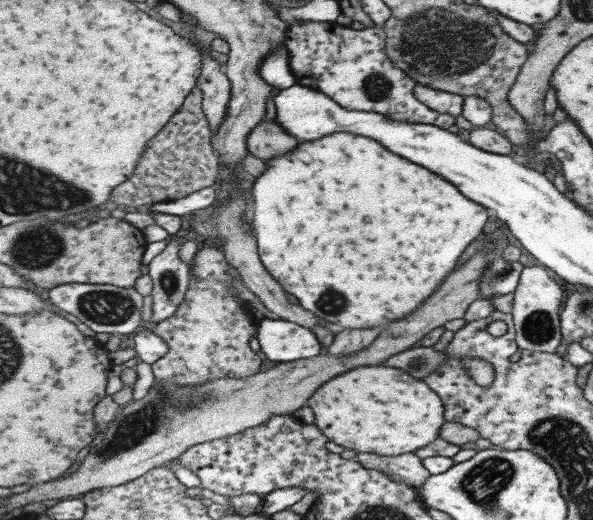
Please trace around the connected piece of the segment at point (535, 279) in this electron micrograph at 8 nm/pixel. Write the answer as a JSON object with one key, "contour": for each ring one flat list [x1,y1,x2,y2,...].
{"contour":[[543,265,523,267,518,284,512,292,513,303,510,312,512,325,514,326,515,340,523,349,554,353,555,348,561,344,557,308,561,306,563,292,555,279,551,279,549,276,550,270]]}

